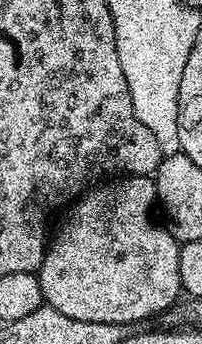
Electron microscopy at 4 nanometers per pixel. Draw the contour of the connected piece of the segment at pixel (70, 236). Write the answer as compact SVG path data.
M123 175L121 177L111 178L109 181L99 182L97 185L91 186L69 208L70 216L66 219L66 224L57 231L49 240L46 256L44 261L37 269L37 277L40 281L40 289L42 290L42 298L45 306L56 309L60 313L64 313L64 317L76 317L76 321L104 321L105 323L129 323L137 325L145 319L161 316L163 311L170 310L179 302L180 296L183 294L180 285L180 253L178 252L179 244L172 237L172 233L161 222L154 220L154 211L156 215L156 196L154 193L154 180L149 175Z

